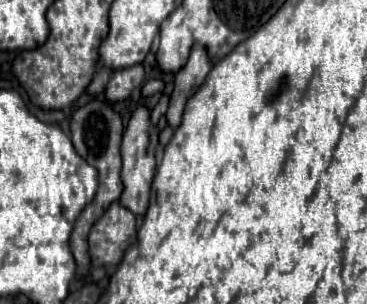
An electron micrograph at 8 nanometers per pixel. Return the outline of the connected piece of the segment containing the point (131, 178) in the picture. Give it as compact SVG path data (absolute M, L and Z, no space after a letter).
M138 106L136 112L132 114L124 140L122 140L122 182L124 182L124 192L120 196L120 204L128 208L132 214L142 218L148 208L148 198L150 198L150 184L156 168L156 148L158 148L158 134L160 130L152 124L150 112L144 106Z

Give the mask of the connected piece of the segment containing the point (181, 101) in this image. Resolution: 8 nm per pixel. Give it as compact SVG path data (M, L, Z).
M194 44L186 66L174 78L176 86L174 86L174 94L170 98L170 106L168 106L168 114L166 114L168 124L172 128L176 128L180 124L188 98L192 96L192 92L196 92L202 86L202 82L206 80L210 70L212 70L212 60L208 58L208 50L204 50L204 46L200 46L200 44Z

